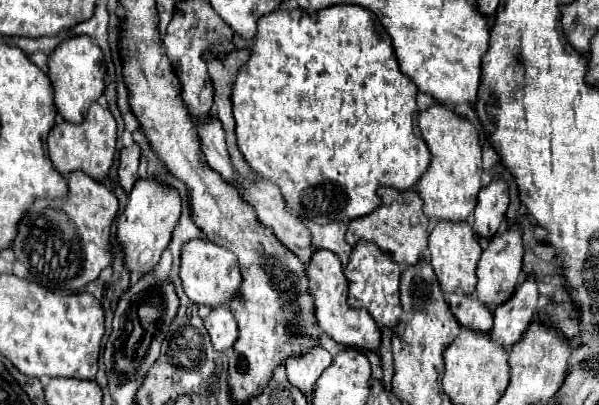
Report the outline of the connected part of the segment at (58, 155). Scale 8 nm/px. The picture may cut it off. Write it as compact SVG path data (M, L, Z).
M92 104L80 124L72 124L72 122L58 118L52 132L48 134L46 142L48 142L48 156L54 164L54 168L62 176L66 176L68 172L74 172L74 170L82 170L84 174L92 176L94 180L104 180L108 176L110 166L114 164L116 120L112 118L110 110L102 108L100 104Z

